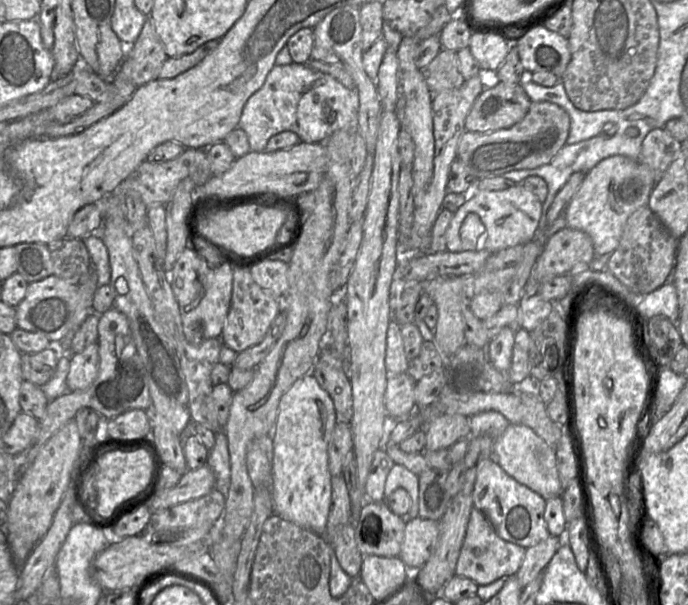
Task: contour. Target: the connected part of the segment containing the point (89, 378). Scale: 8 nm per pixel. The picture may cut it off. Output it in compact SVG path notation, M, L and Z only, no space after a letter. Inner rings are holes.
M97 342L79 353L69 354L66 383L71 392L87 389L98 375L99 346Z

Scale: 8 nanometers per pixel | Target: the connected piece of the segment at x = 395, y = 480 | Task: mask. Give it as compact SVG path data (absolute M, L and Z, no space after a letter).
M395 464L386 479L384 490L385 501L397 488L405 489L411 497L411 507L406 519L419 517L419 476L404 466Z

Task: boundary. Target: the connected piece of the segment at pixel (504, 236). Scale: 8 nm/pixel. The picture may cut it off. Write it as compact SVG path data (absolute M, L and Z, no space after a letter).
M515 184L504 190L475 190L469 194L468 200L454 213L446 231L447 251L480 251L466 249L461 238L461 227L470 213L477 214L487 231L487 238L483 245L492 253L525 244L537 236L543 203L523 184Z

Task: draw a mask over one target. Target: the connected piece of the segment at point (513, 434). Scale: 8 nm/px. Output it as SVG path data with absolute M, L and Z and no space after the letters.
M510 423L506 430L495 439L491 458L495 459L508 475L541 495L545 500L562 497L555 448L547 444L530 427L521 423Z

